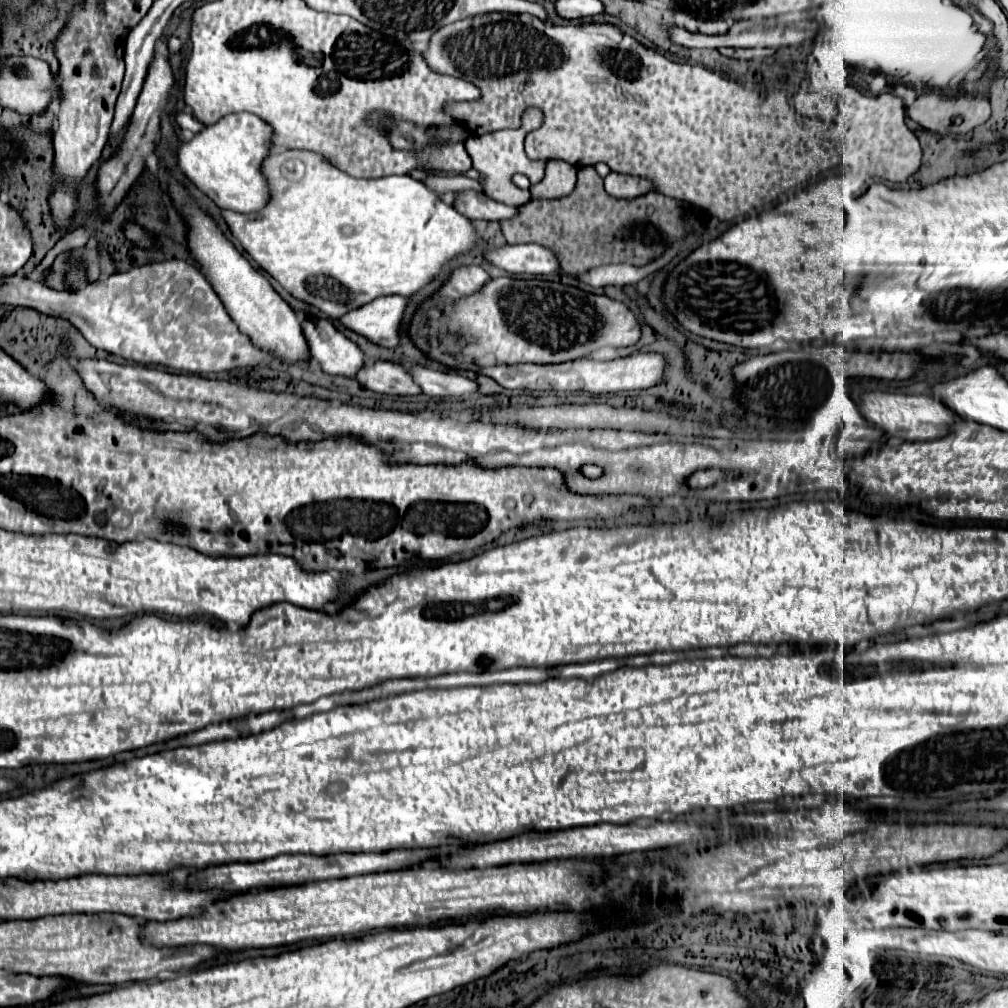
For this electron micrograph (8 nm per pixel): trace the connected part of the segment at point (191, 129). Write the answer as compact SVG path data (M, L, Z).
M180 111L176 113L176 123L182 131L188 131L188 133L198 133L202 131L202 123L196 123L196 119L192 117L192 113L186 113L186 111Z

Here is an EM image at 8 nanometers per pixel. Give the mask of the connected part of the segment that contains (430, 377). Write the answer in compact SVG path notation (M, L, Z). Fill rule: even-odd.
M402 361L406 371L414 377L414 381L422 387L422 391L428 397L468 397L478 393L478 383L474 379L468 379L460 373L442 373L442 371L432 371L428 367L416 365Z

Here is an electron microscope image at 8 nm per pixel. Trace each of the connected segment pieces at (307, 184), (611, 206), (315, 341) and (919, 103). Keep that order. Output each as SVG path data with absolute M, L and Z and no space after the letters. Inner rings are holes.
M308 151L272 153L262 163L262 175L270 185L266 207L252 221L250 215L224 209L222 217L258 267L270 273L292 297L320 309L330 319L338 319L346 311L382 295L416 293L440 273L440 267L450 257L468 253L476 243L470 219L454 211L452 205L444 205L422 181L408 175L356 179Z
M590 165L578 169L578 181L570 195L560 199L530 199L518 207L512 219L498 223L510 245L538 243L548 247L556 255L562 271L580 275L608 263L628 263L636 267L650 263L684 233L682 215L684 203L660 193L648 193L630 201L614 201L606 195L602 177L596 173L594 165Z
M328 319L302 321L302 331L310 345L312 359L330 375L354 377L364 365L364 353L356 343L346 339Z
M926 93L926 95L920 95L908 107L908 117L920 123L924 129L940 133L940 135L966 135L990 117L990 101L980 95L962 95L962 97L946 99L936 93Z

